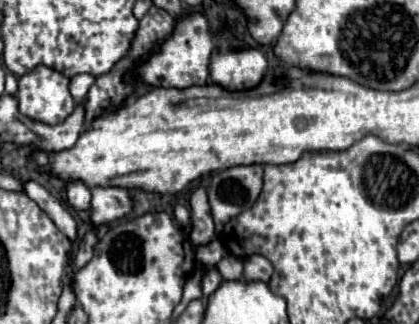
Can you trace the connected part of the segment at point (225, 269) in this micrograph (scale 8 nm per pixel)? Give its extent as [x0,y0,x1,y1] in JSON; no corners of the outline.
[217,256,243,280]

